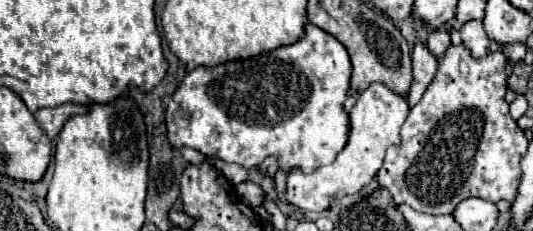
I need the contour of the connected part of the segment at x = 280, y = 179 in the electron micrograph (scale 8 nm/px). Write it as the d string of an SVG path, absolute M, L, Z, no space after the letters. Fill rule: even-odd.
M279 171L275 174L274 181L275 181L275 188L277 191L277 194L283 203L288 203L286 200L286 180L287 180L287 175L285 172Z

